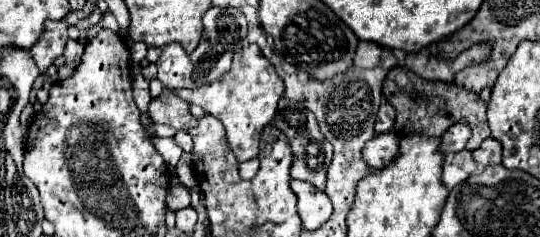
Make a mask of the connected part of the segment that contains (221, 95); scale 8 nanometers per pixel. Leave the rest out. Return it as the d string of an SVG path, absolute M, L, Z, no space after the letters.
M249 44L247 48L241 48L233 54L231 70L223 74L219 80L195 90L183 88L183 90L171 90L171 92L189 104L199 104L205 112L221 120L233 154L237 156L239 162L245 162L259 154L261 130L273 120L277 112L277 102L283 96L283 90L285 90L285 84L279 78L273 64L261 54L257 44Z

